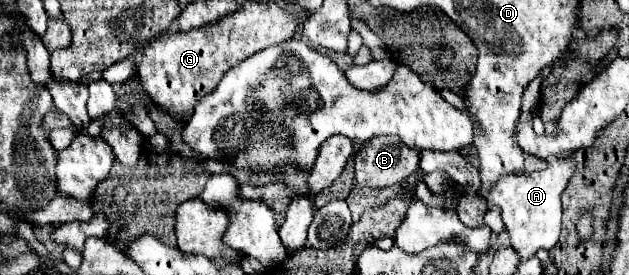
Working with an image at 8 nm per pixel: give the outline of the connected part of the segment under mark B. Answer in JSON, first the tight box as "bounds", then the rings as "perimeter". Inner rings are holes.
{"bounds":[354,136,418,188],"perimeter":[[[376,136],[368,140],[354,156],[354,170],[358,186],[368,186],[368,188],[394,186],[418,170],[418,150],[406,148],[404,144],[400,144],[398,138],[392,136]]]}

